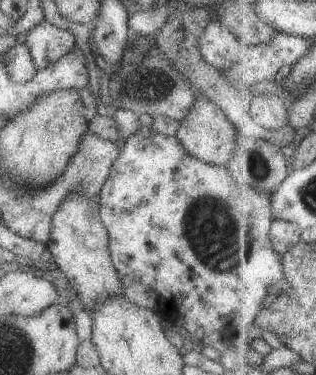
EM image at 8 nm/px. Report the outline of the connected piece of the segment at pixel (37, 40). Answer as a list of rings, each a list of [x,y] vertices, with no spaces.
[[[45,19],[33,26],[19,41],[26,45],[37,68],[48,66],[75,47],[74,36],[69,29],[54,26]]]

